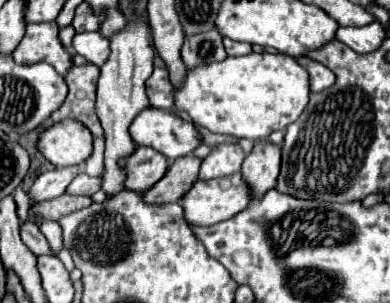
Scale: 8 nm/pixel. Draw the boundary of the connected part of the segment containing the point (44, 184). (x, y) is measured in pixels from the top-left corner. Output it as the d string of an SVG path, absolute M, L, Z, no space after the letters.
M56 167L52 171L46 171L42 175L38 175L38 179L32 183L28 197L32 203L40 203L40 201L48 201L54 197L60 197L64 193L64 189L68 187L68 181L72 181L72 177L76 177L76 173L80 173L80 167Z

